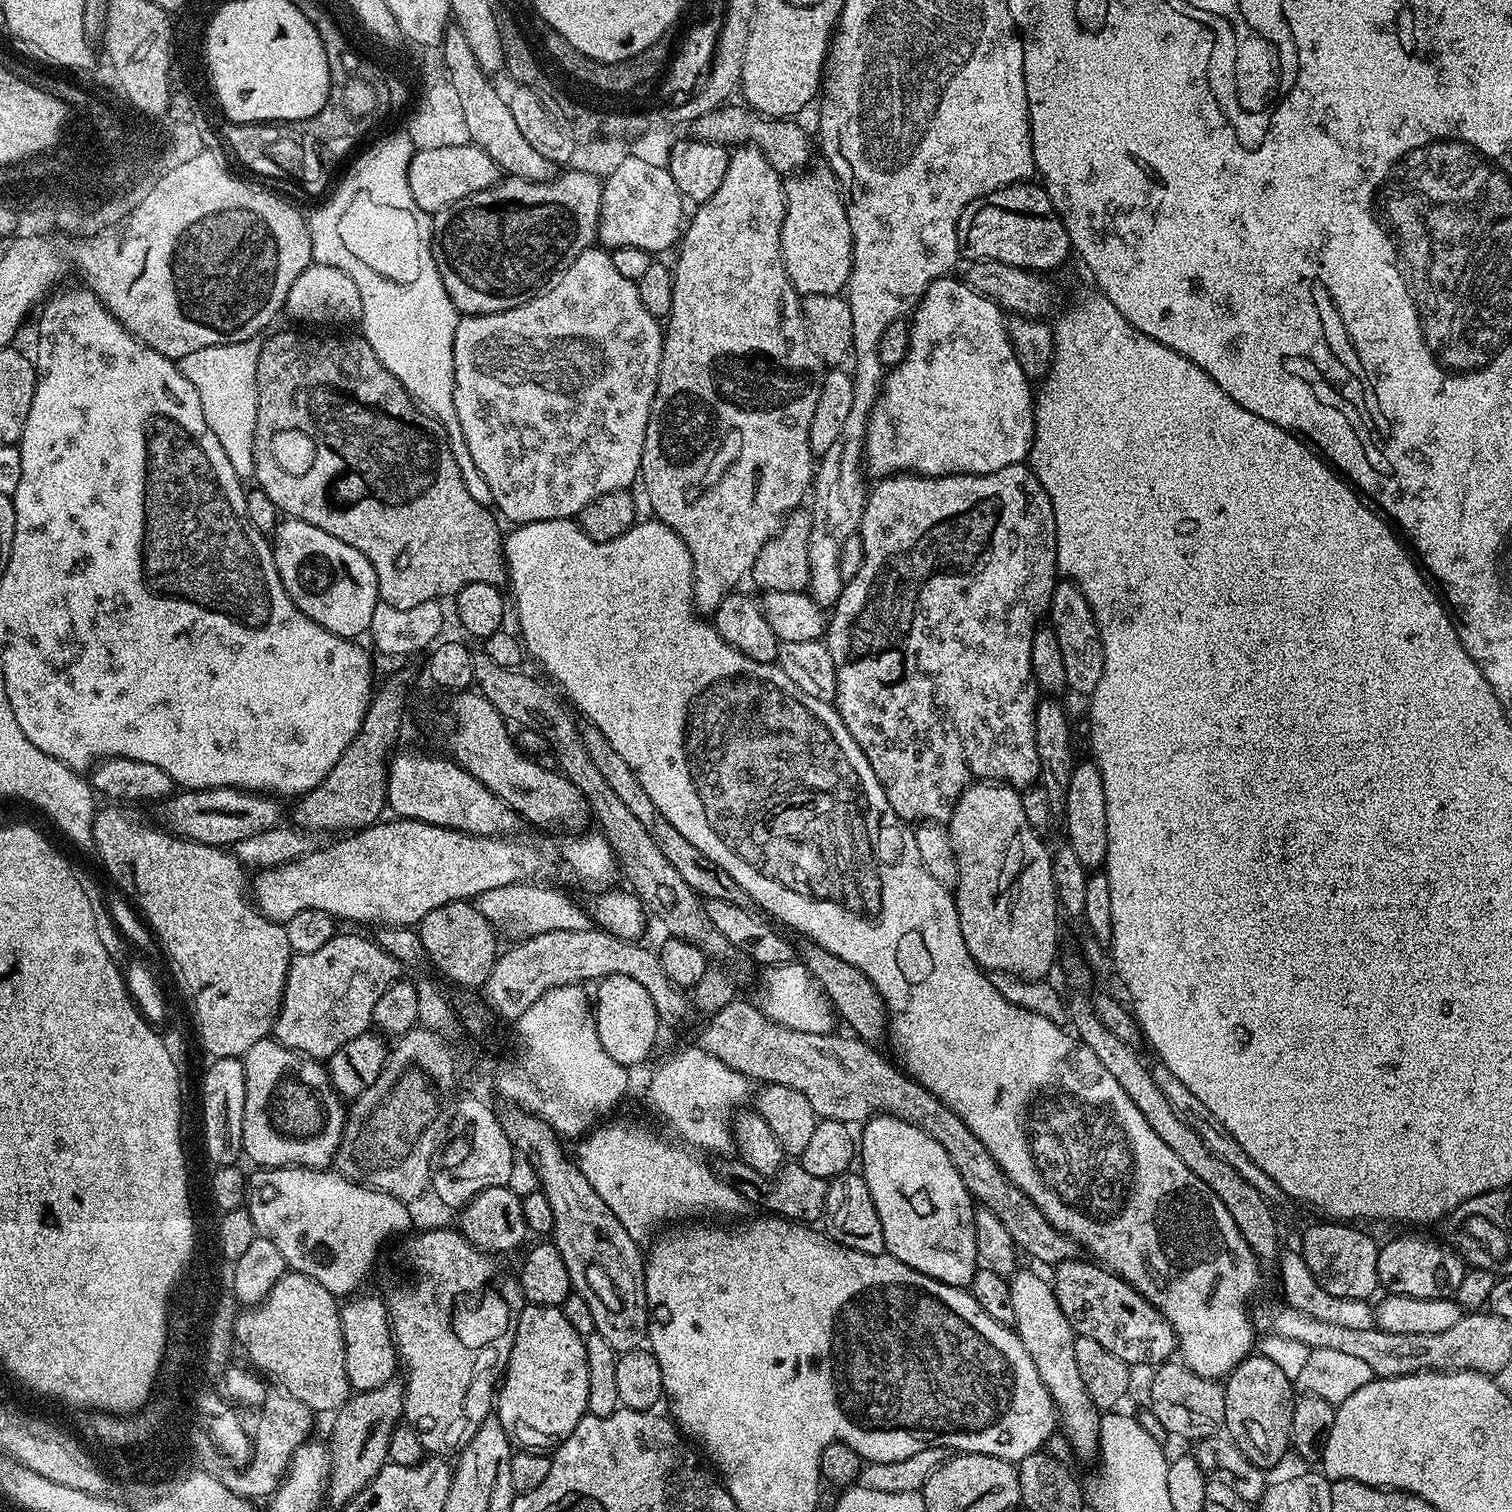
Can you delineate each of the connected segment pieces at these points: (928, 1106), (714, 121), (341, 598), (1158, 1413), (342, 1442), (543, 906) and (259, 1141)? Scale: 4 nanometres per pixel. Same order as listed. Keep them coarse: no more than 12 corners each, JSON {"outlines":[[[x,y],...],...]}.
{"outlines":[[[743,998],[699,1047],[817,1117],[930,1134],[1023,1255],[1077,1259],[933,1092],[869,1041],[774,1024]],[[721,106],[690,125],[691,139],[755,146],[781,174],[814,152],[795,119]],[[291,518],[270,543],[282,586],[330,634],[368,632],[374,566]],[[1165,1362],[1148,1384],[1167,1435],[1195,1442],[1224,1427],[1220,1380]],[[404,1386],[356,1392],[331,1417],[326,1500],[343,1509],[388,1460]],[[542,884],[486,890],[476,908],[519,936],[588,930],[591,916]],[[259,1040],[242,1058],[242,1152],[327,1169],[346,1104],[319,1060]]]}

